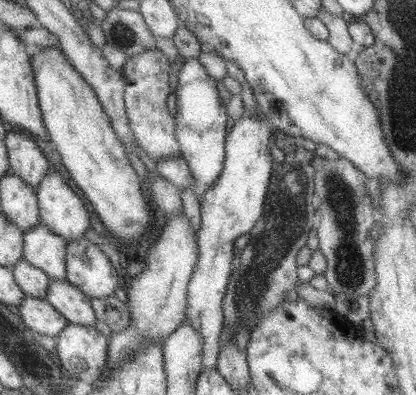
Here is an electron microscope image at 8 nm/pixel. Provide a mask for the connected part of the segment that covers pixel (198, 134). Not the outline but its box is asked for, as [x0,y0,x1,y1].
[176,58,231,202]

